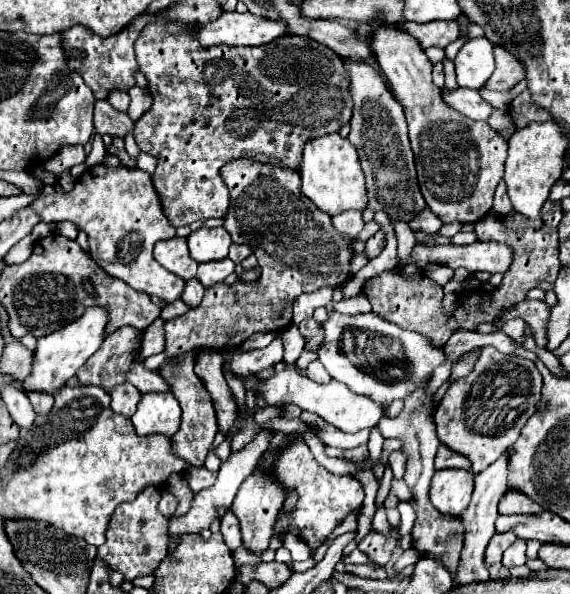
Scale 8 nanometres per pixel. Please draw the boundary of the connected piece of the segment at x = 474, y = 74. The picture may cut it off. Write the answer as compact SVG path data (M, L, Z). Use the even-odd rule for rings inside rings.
M488 38L468 40L456 60L456 78L460 86L480 90L494 70L494 46Z

